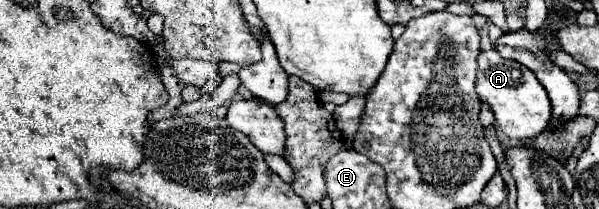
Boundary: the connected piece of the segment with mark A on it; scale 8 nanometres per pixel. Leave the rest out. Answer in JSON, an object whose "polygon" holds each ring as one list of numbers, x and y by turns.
{"polygon":[[496,49,484,51,478,55,478,71,476,71,476,93,480,103,486,103,490,111,494,113,496,125,504,133,504,137,518,141,540,135,546,125,550,123,550,99,546,89,540,85,540,81,534,77,528,67,504,59,498,55]]}

